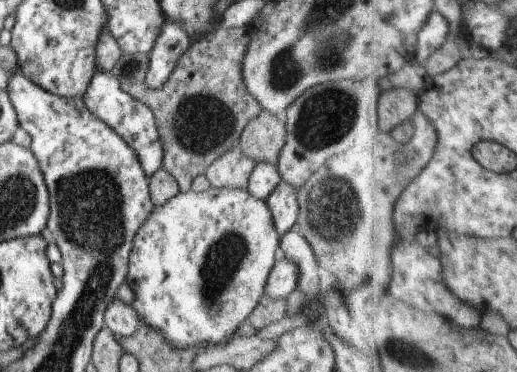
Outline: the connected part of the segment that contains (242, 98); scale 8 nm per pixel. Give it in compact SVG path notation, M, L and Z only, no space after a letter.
M217 27L199 40L189 45L189 48L179 57L167 80L156 89L147 88L144 82L129 83L120 86L133 98L147 105L153 113L158 126L158 135L162 144L162 166L173 175L181 193L190 190L191 181L225 151L236 147L237 140L246 124L261 111L258 100L246 89L241 72L241 63L250 36L245 27Z

